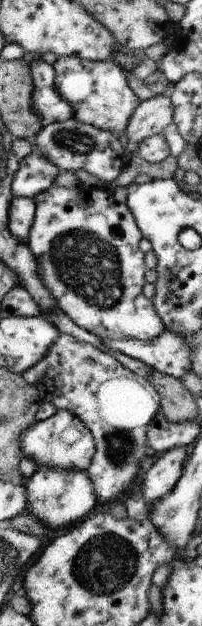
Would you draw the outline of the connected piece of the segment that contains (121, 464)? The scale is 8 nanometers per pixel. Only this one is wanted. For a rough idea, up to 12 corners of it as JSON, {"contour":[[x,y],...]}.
{"contour":[[62,333],[21,373],[95,437],[88,475],[122,501],[161,412],[116,356]]}

